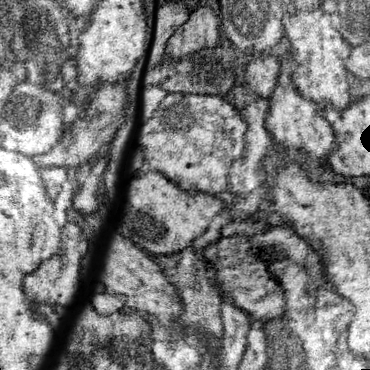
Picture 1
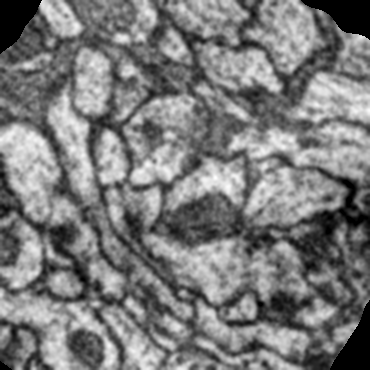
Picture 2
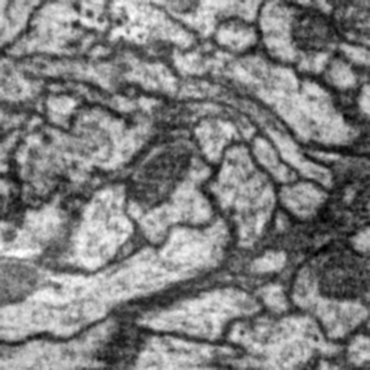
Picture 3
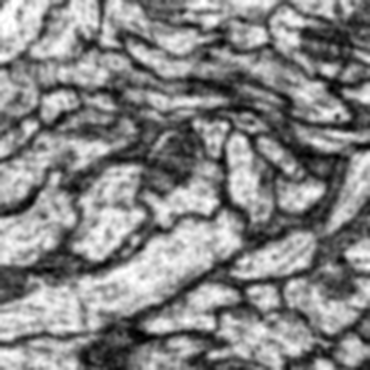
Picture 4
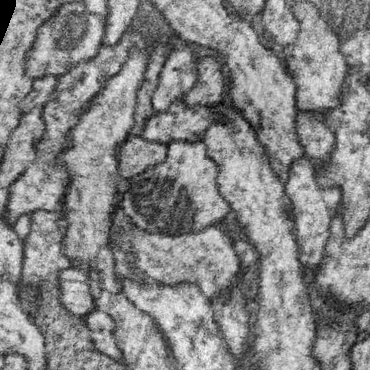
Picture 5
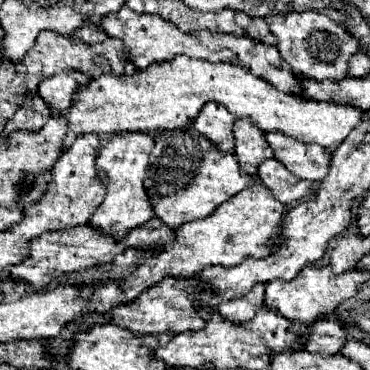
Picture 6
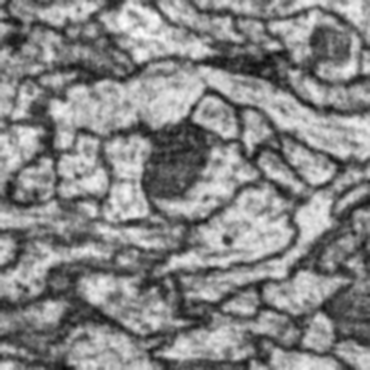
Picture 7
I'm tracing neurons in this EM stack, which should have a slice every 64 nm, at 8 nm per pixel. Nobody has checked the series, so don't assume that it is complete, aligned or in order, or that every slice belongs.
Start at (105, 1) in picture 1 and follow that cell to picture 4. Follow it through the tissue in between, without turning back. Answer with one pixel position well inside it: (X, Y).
(317, 106)

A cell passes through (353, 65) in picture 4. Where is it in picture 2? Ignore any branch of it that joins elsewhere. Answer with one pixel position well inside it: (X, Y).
(2, 198)

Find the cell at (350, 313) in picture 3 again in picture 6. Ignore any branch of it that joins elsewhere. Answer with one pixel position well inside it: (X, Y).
(316, 293)

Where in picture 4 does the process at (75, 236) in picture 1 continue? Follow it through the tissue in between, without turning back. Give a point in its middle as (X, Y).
(118, 16)

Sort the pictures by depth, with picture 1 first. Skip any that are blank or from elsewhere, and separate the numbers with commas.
1, 2, 3, 4, 5, 6, 7

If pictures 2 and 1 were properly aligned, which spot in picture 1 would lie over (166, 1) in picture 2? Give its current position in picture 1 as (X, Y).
(290, 45)

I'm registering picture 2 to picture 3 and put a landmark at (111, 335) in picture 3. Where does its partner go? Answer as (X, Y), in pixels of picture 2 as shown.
(325, 102)

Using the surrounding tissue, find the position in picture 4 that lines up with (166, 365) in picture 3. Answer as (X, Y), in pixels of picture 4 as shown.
(175, 369)

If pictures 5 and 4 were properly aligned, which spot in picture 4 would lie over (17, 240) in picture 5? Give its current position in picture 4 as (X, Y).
(92, 33)

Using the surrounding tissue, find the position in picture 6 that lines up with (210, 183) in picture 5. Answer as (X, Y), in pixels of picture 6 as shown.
(190, 208)

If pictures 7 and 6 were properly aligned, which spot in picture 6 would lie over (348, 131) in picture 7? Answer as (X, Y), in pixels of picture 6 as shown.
(340, 120)

